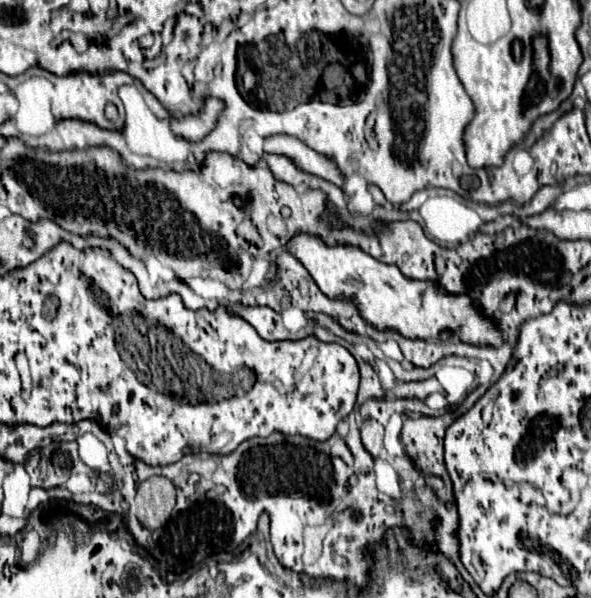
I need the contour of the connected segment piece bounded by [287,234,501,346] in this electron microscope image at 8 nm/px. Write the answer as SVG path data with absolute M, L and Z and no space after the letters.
M309 234L295 236L287 248L309 270L325 296L351 300L377 330L395 330L405 338L423 340L437 340L439 332L451 330L459 340L469 344L501 346L501 332L495 322L485 318L467 294L449 296L439 284L409 280L397 266L381 264L355 246L325 246L321 238Z

